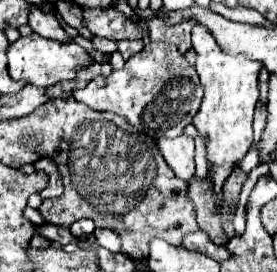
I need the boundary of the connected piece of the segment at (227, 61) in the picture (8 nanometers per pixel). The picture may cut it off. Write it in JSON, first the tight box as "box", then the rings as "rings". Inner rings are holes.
{"box":[192,25,260,213],"rings":[[[196,25],[192,31],[192,49],[196,51],[196,71],[200,83],[204,85],[204,97],[198,113],[192,119],[192,125],[206,141],[206,159],[208,159],[208,179],[216,193],[216,213],[222,209],[222,187],[234,165],[238,165],[248,149],[254,143],[252,137],[252,119],[254,105],[258,101],[258,71],[260,63],[250,61],[244,55],[228,55],[224,53],[210,31],[202,25]]]}

